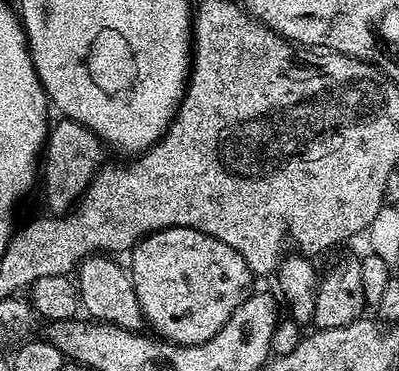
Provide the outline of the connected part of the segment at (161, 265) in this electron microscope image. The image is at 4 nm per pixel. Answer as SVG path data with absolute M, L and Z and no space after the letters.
M164 228L152 232L150 236L144 236L133 245L131 255L133 290L137 293L137 304L141 307L144 323L149 323L154 328L152 331L170 344L202 344L215 338L227 318L235 314L237 307L251 292L251 273L247 262L243 262L243 258L235 250L231 250L227 242L219 242L219 238L211 238L199 230Z

